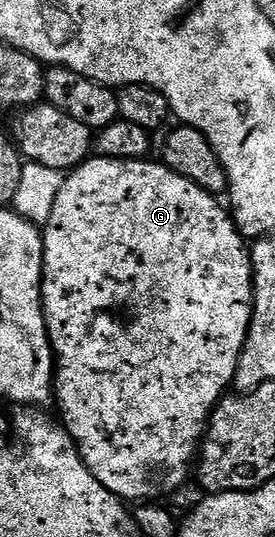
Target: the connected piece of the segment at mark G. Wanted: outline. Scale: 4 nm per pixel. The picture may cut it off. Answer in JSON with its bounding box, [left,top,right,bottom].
[40,157,252,504]

